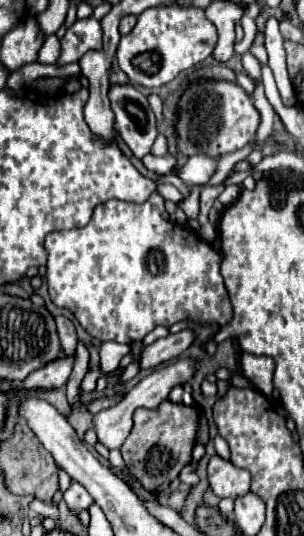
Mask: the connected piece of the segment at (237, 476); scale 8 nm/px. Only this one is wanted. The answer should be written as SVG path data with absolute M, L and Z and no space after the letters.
M219 455L211 457L207 465L207 477L217 497L231 497L231 499L245 495L251 483L251 473L247 469L241 469L233 461L227 461Z

